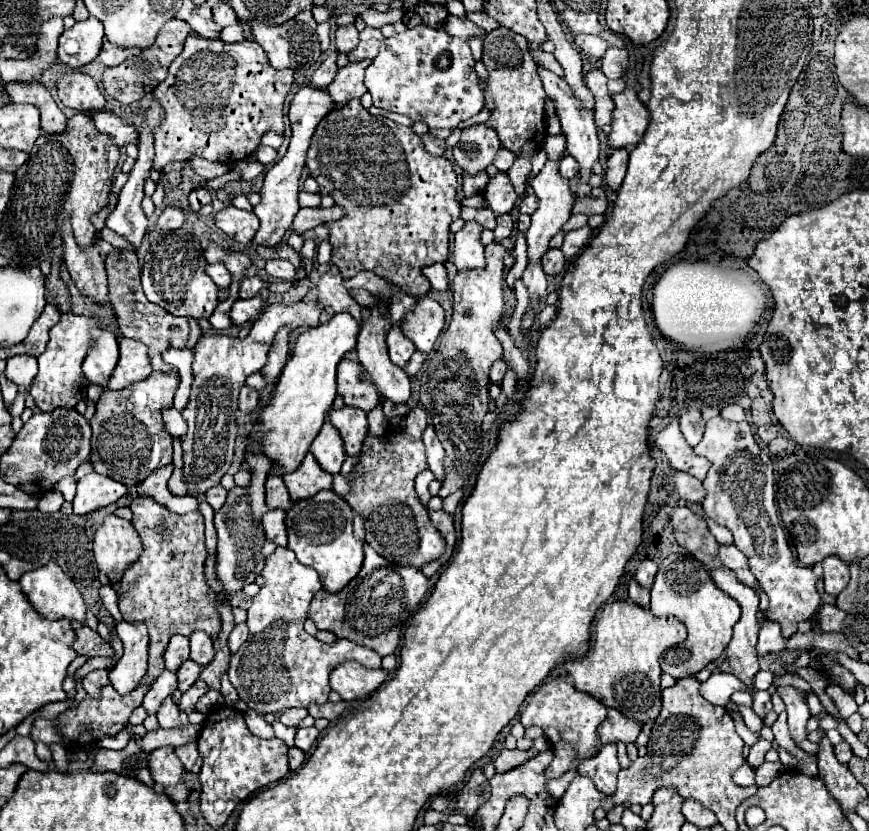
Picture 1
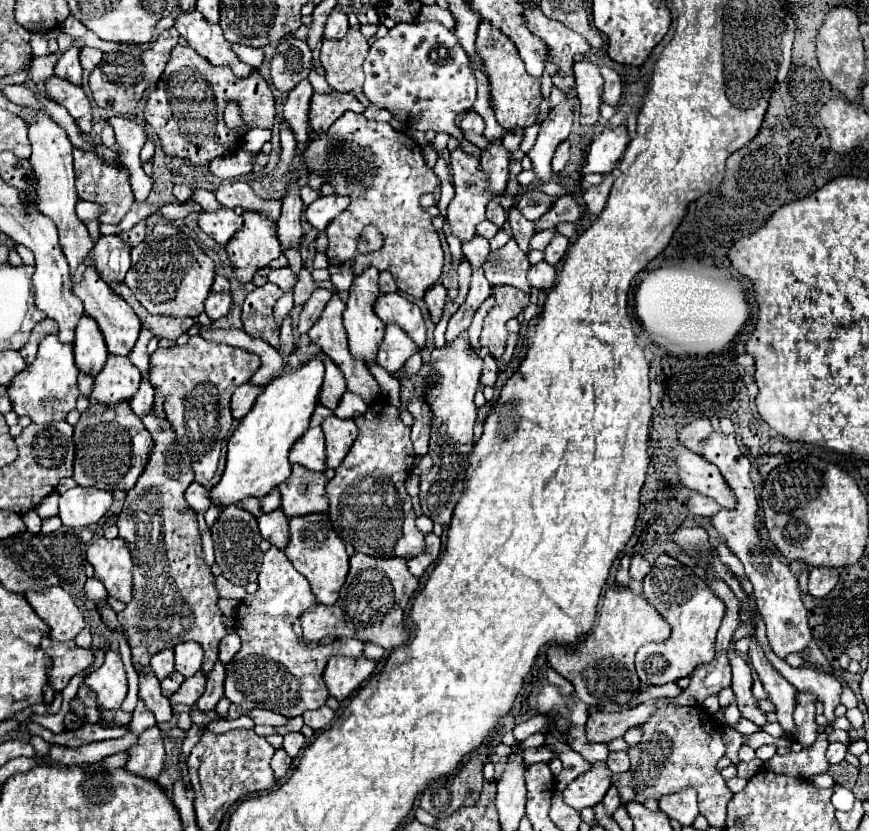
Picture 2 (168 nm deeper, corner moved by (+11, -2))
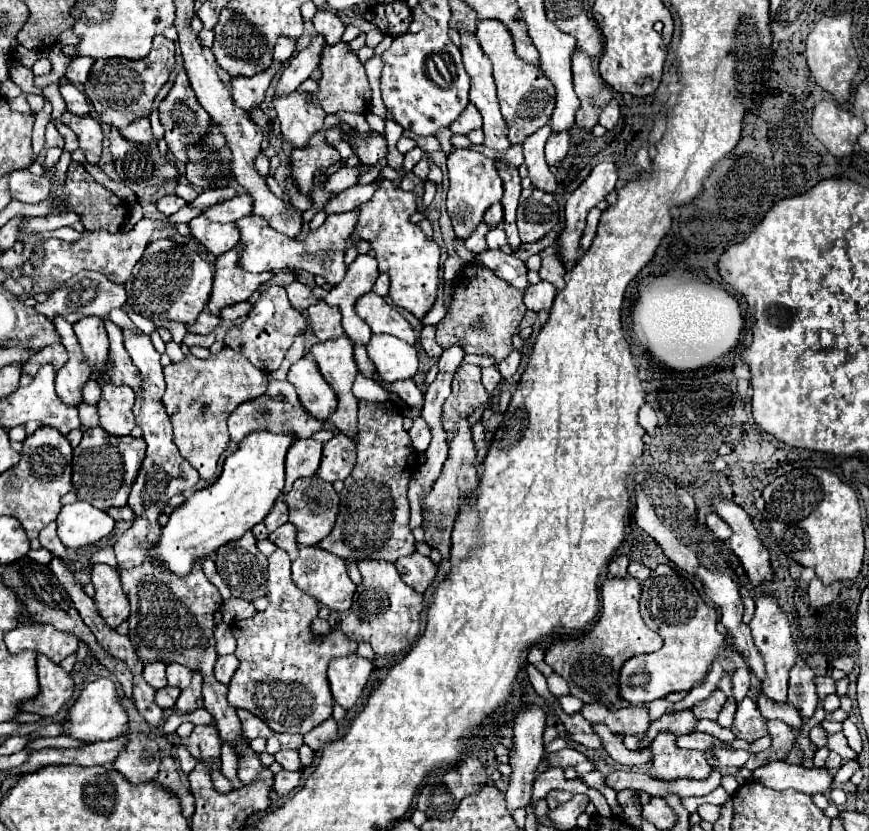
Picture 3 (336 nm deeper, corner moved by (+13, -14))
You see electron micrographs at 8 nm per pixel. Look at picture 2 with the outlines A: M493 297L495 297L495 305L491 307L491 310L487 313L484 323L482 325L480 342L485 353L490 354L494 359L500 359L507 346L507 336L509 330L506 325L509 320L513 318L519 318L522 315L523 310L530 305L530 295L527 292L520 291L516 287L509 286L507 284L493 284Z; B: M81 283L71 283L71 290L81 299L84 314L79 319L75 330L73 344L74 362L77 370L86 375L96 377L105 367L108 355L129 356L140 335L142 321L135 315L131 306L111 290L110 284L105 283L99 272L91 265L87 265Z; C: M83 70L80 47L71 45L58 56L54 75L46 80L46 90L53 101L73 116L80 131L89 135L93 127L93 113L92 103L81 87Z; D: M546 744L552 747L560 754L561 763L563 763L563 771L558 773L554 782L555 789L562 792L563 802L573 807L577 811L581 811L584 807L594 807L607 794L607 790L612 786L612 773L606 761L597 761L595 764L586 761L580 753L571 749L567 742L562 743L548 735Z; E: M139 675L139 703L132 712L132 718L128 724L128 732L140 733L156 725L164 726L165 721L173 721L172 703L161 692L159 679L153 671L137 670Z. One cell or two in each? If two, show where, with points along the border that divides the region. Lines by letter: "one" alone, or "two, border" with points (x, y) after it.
A: one
B: two, border (84, 314), (91, 317), (98, 326), (106, 350), (110, 354)
C: two, border (54, 75), (67, 80), (80, 86)
D: two, border (592, 764), (588, 770), (577, 776), (561, 791)
E: two, border (140, 699), (150, 712), (157, 724)

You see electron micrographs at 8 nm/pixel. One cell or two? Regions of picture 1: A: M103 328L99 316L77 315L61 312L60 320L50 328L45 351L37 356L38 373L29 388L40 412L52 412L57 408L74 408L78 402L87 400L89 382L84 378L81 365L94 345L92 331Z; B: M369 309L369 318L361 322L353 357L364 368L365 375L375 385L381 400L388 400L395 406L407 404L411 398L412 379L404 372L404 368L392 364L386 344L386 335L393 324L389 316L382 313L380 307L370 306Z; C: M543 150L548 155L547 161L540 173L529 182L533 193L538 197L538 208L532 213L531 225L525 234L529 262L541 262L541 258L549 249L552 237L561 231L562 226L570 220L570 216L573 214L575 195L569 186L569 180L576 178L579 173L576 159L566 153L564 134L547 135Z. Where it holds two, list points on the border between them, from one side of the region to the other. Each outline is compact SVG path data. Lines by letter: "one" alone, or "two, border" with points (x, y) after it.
A: one
B: one
C: two, border (566, 153), (558, 161), (558, 171), (568, 180)

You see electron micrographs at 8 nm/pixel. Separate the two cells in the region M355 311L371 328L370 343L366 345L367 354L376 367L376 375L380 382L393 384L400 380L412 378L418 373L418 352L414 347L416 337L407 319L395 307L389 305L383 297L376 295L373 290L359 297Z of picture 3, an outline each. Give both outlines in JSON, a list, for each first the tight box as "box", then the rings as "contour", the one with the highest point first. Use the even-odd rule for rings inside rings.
[{"box":[355,290,416,346],"contour":[[[373,290],[359,297],[355,311],[371,328],[372,334],[393,335],[404,343],[410,343],[413,346],[416,344],[415,333],[409,321]]]},{"box":[366,334,418,384],"contour":[[[372,334],[366,350],[376,367],[380,382],[393,384],[418,373],[417,349],[398,337]]]}]

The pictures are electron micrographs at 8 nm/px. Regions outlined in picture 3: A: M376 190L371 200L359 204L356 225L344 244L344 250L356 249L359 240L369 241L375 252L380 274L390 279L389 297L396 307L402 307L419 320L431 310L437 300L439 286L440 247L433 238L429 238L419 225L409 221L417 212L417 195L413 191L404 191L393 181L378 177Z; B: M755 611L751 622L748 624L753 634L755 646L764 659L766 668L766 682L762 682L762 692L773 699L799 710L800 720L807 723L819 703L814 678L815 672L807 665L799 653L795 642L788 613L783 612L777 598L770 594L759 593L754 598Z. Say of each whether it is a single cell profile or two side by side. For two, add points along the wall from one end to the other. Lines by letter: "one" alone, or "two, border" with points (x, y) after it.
A: one
B: two, border (801, 657), (789, 672), (786, 702)

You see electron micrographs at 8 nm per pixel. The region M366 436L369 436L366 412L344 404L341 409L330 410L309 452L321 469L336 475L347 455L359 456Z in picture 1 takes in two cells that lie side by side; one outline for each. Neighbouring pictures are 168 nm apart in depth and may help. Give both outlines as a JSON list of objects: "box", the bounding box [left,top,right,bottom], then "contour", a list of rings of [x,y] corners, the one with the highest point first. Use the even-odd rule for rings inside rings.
[{"box":[328,404,369,456],"contour":[[[344,404],[341,409],[330,410],[328,418],[340,432],[346,454],[359,456],[366,436],[369,436],[366,412]]]},{"box":[309,417,347,475],"contour":[[[328,417],[324,426],[314,438],[309,452],[312,452],[312,456],[318,461],[320,468],[327,473],[336,475],[340,472],[342,463],[347,456],[344,449],[344,440],[338,429],[332,426]]]}]

